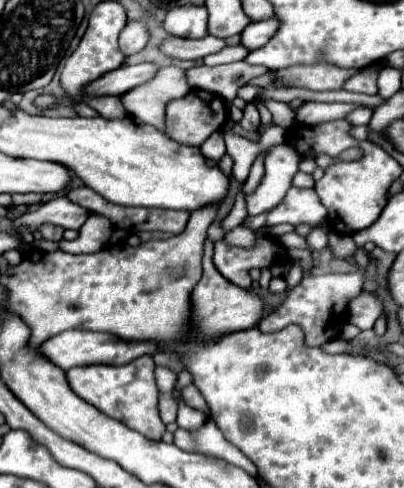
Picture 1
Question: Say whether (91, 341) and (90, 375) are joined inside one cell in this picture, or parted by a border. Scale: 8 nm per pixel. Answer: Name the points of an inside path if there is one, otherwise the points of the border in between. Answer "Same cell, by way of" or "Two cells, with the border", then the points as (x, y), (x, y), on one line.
Two cells, with the border (66, 372), (70, 368), (90, 366), (90, 364), (119, 366), (129, 364), (132, 360), (144, 354), (153, 355)

